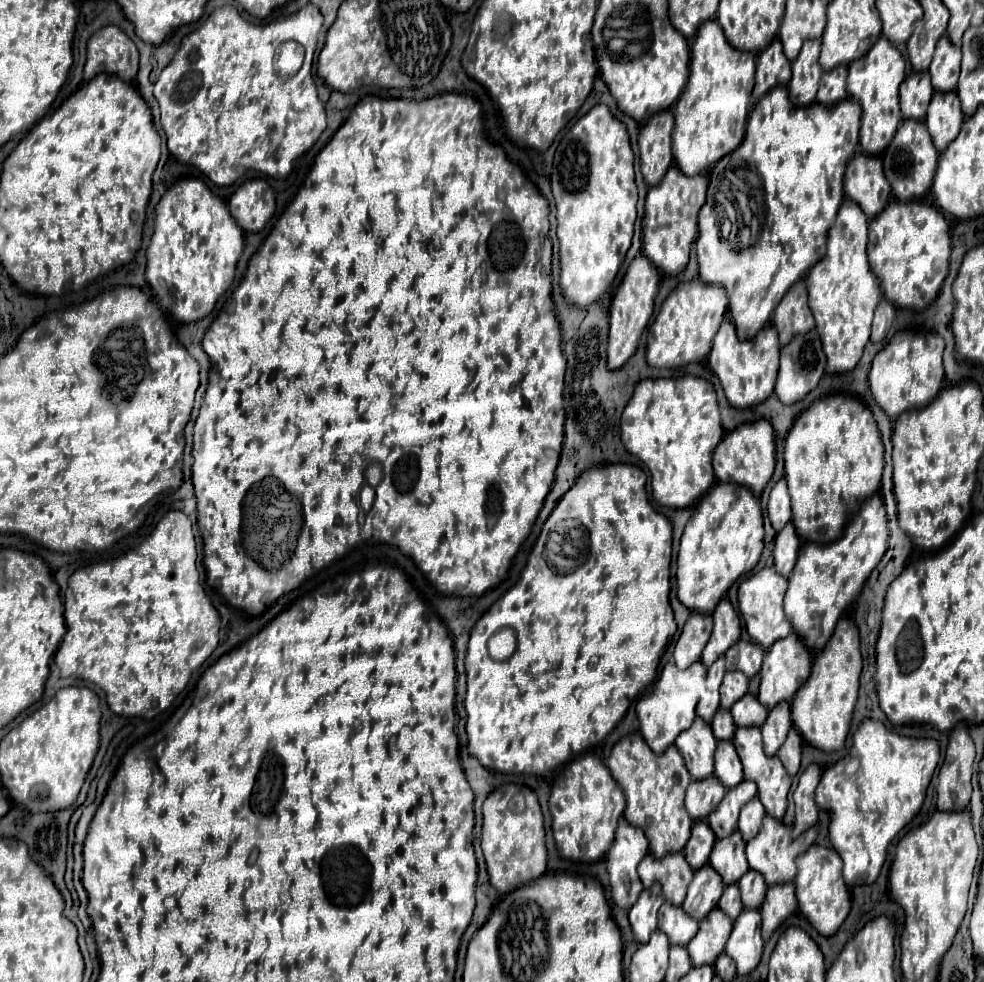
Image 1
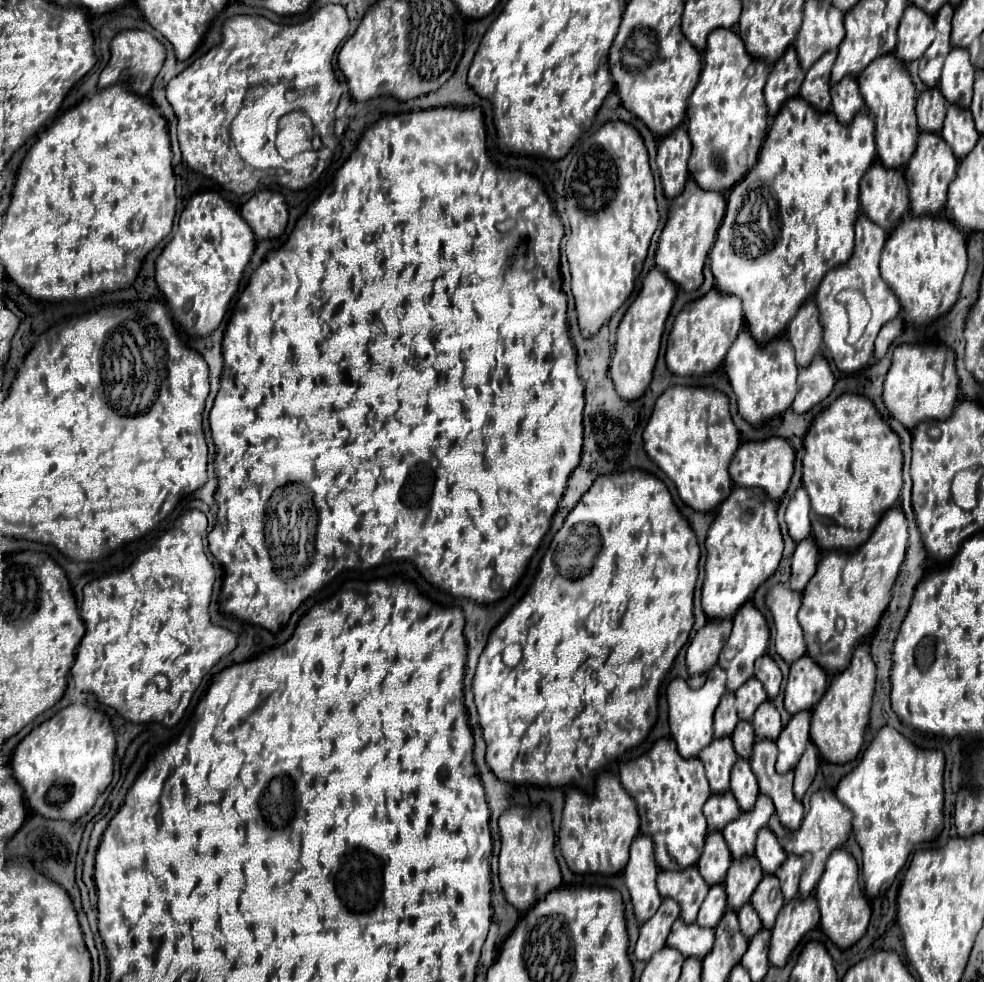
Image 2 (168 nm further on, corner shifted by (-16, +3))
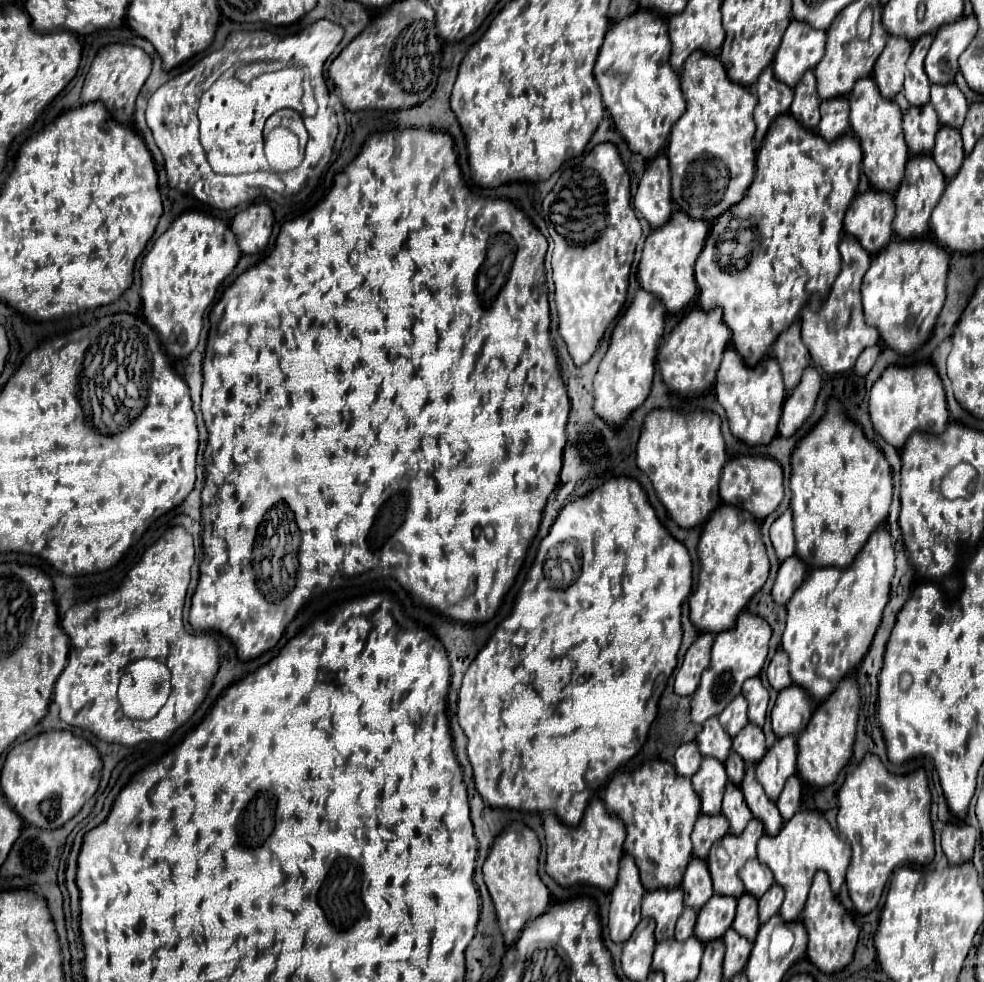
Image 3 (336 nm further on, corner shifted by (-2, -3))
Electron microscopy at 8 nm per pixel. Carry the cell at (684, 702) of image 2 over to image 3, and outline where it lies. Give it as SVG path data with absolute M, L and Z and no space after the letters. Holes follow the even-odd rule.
M696 742L682 744L674 754L674 768L678 770L680 776L688 776L690 778L700 768L700 762L702 762L702 756L698 752Z

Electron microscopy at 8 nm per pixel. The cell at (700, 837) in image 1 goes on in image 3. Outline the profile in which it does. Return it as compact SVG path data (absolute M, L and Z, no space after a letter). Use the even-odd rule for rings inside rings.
M692 858L690 864L686 866L684 872L684 880L682 880L682 890L684 890L684 900L686 906L692 908L702 908L704 902L710 900L710 896L714 894L712 890L712 878L708 872L708 864L706 862L698 862L698 858Z

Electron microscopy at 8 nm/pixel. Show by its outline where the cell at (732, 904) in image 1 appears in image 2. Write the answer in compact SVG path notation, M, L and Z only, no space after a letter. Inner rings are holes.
M746 904L738 912L738 920L740 920L740 932L746 936L746 940L752 940L762 930L760 918L756 916L756 912L754 912L754 908L750 904Z

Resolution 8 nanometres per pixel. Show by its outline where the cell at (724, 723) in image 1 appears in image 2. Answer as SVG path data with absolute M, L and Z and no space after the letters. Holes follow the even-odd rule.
M738 722L736 732L732 734L732 742L734 742L736 754L738 754L740 758L744 758L744 760L750 760L750 756L752 756L752 746L754 746L754 742L756 742L752 724L750 724L750 722Z

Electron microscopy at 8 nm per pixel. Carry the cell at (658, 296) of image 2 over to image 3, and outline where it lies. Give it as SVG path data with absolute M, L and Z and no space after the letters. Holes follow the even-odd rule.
M640 288L632 304L616 322L608 352L604 354L594 378L594 412L598 412L608 424L624 422L646 400L654 378L656 348L664 332L664 314L666 310L662 310L662 302Z

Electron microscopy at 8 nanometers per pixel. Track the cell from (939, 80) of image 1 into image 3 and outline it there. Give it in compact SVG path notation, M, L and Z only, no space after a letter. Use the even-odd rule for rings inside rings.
M952 82L950 86L934 86L932 84L932 94L930 102L938 112L938 120L946 126L960 128L968 110L968 102L960 88Z

